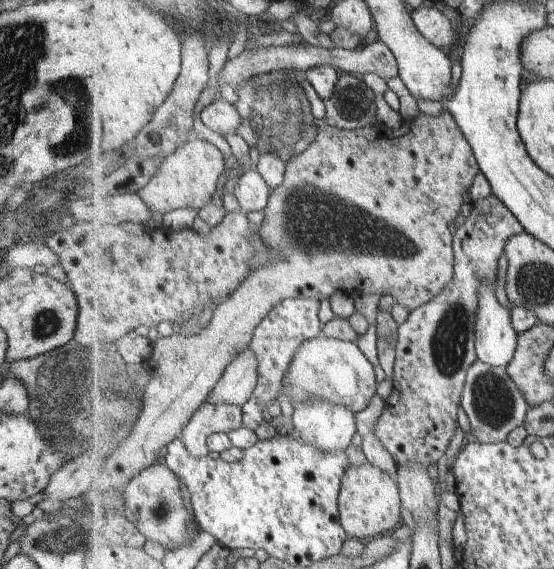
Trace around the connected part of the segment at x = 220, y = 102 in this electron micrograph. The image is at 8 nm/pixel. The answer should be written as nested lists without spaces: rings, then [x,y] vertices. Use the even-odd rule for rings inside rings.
[[[218,97],[201,112],[201,120],[211,131],[221,136],[236,134],[243,122],[244,114],[228,100]]]

